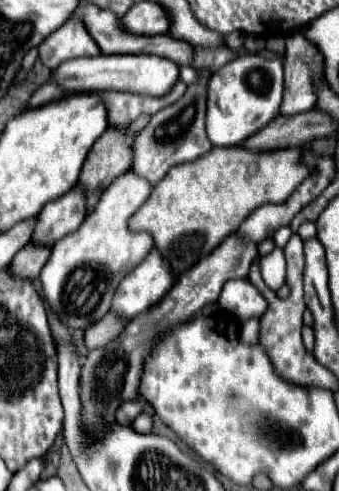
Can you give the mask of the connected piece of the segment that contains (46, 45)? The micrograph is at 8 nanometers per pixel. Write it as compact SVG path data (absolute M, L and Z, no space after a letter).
M67 20L39 46L39 58L49 70L55 70L65 60L97 56L99 52L99 46L93 42L93 38L87 34L85 26L79 20Z

